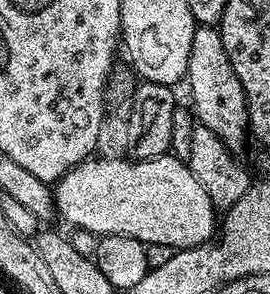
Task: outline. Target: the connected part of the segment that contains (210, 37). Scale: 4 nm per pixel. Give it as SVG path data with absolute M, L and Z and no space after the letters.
M195 25L192 32L192 53L188 55L188 72L185 81L190 82L190 98L195 119L204 128L212 128L226 147L238 156L246 146L250 134L250 117L244 88L232 60L228 60L228 48L224 48L222 32L218 26Z

